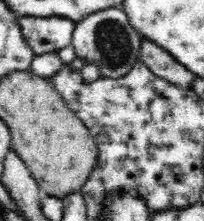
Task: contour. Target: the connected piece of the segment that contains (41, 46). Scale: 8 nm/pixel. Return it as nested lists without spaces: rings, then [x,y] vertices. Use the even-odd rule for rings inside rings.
[[[20,16],[17,21],[22,39],[35,56],[59,51],[71,44],[75,22],[70,19],[59,16]]]

